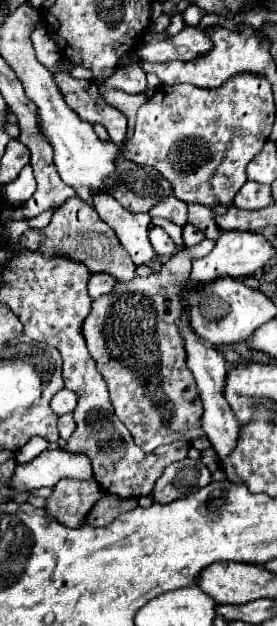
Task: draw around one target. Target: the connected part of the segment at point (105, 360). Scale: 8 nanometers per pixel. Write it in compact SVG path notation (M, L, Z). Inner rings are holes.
M202 240L198 246L186 248L184 252L174 254L164 266L158 276L136 276L134 280L116 282L110 294L104 294L100 298L92 300L92 310L82 322L82 334L86 340L86 346L90 350L90 356L96 360L98 372L104 376L110 392L110 400L114 406L116 416L120 422L124 422L134 438L134 442L144 450L152 452L162 444L170 444L176 440L196 440L202 432L202 400L194 382L192 372L186 368L186 350L184 340L180 332L176 330L176 318L182 314L180 306L180 284L188 278L190 266L194 258L202 258L208 252L212 252L216 240Z

